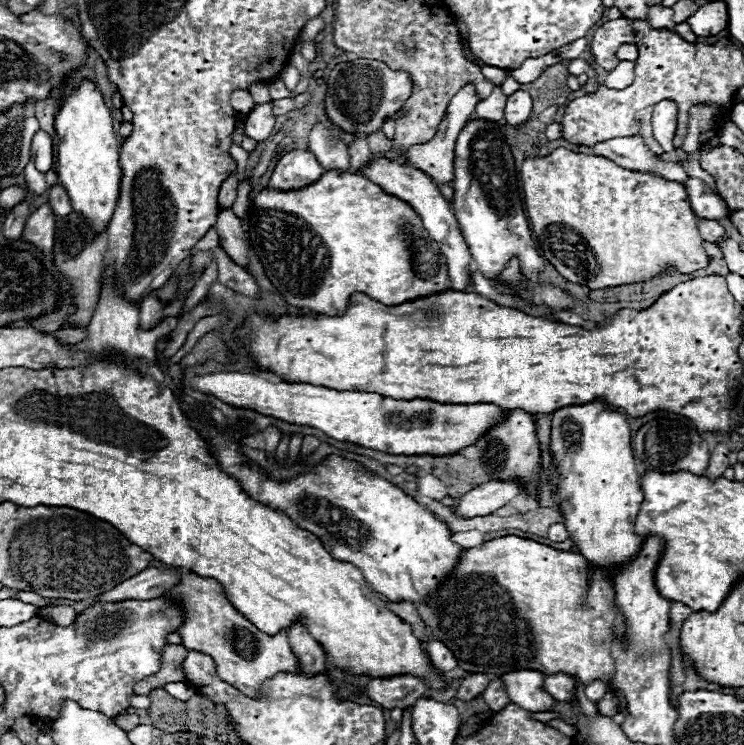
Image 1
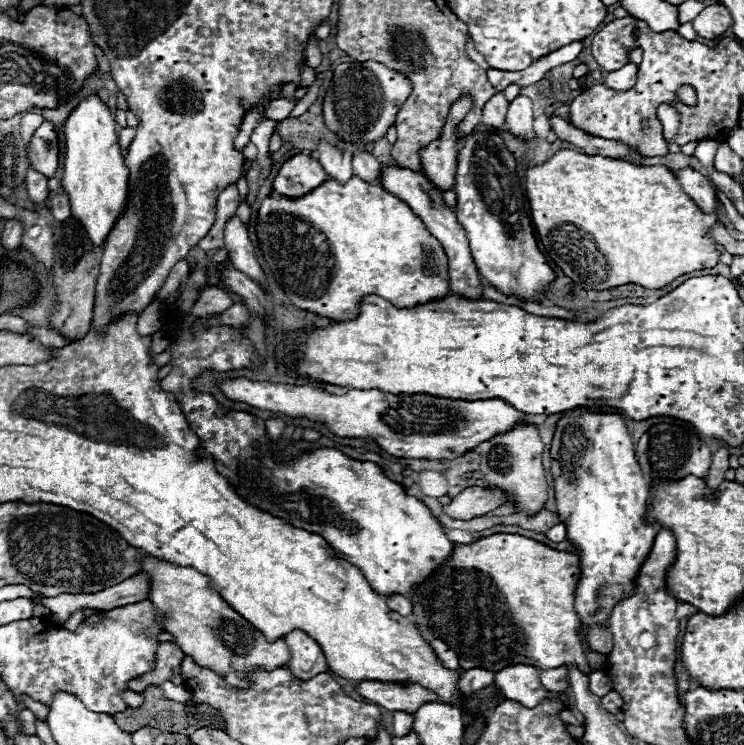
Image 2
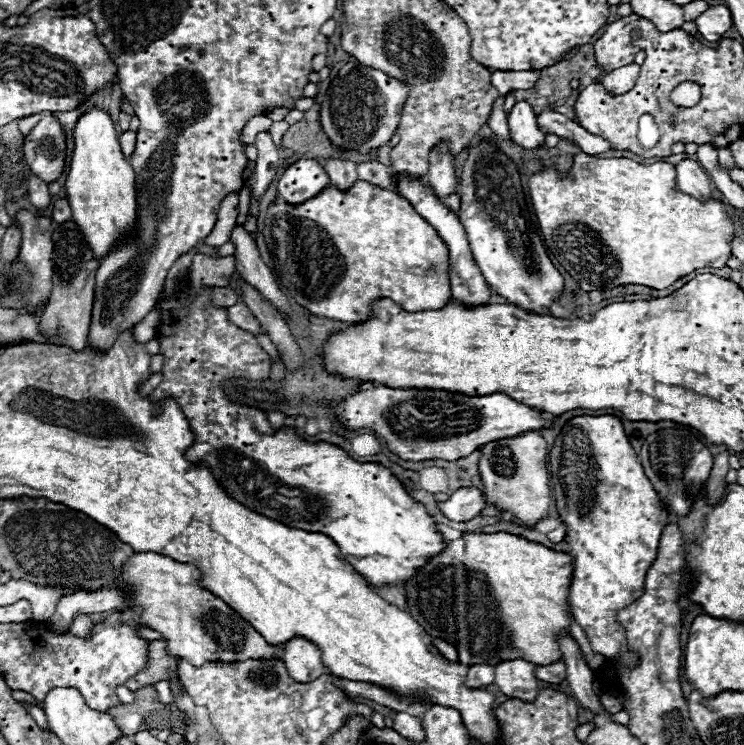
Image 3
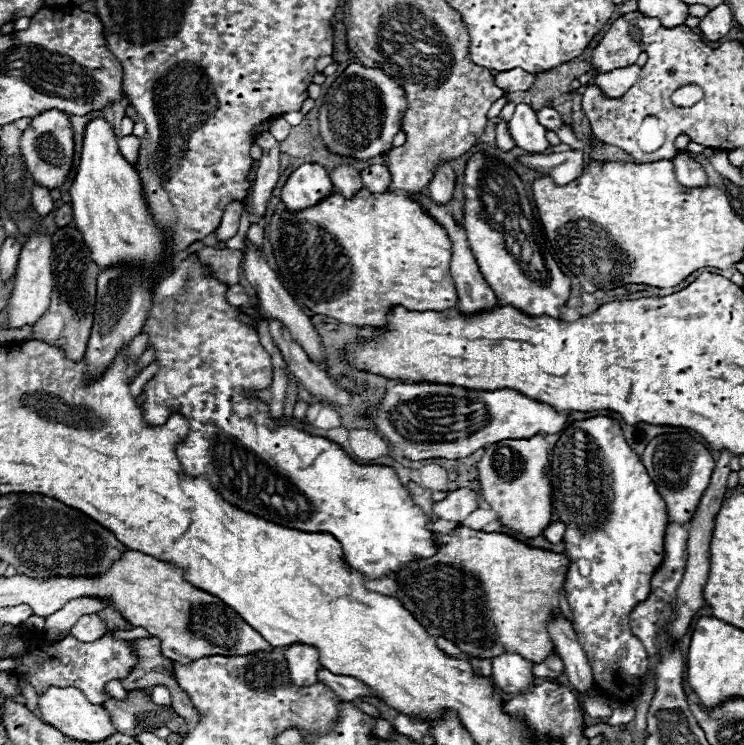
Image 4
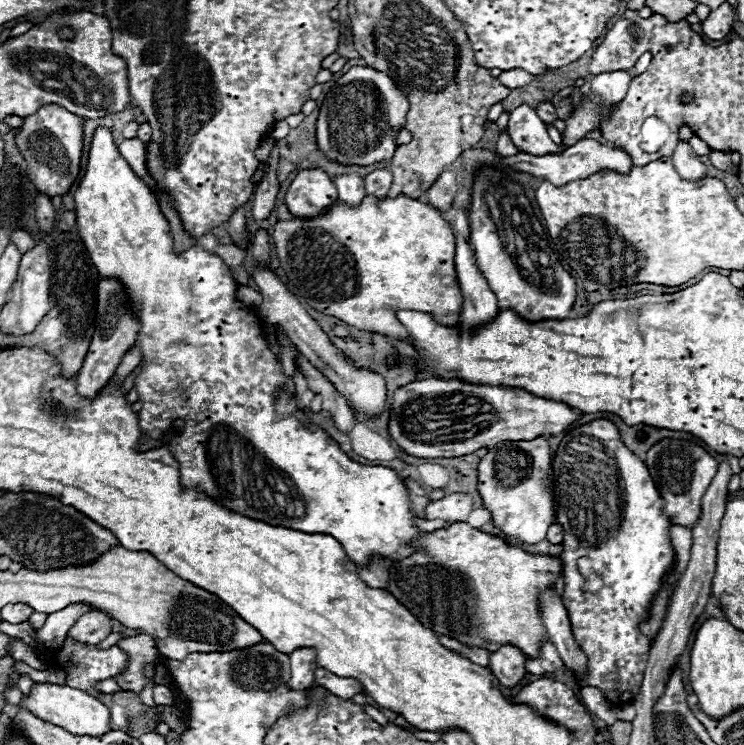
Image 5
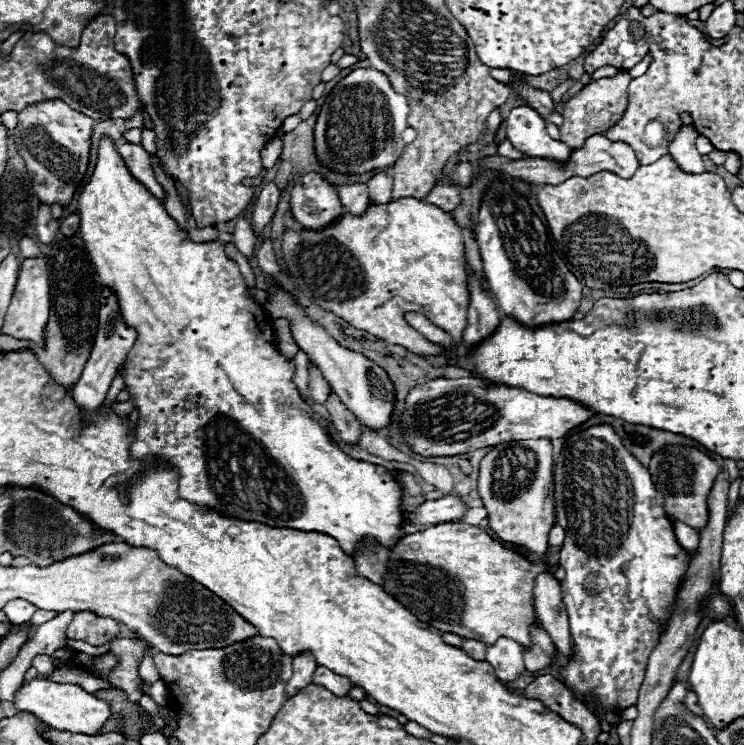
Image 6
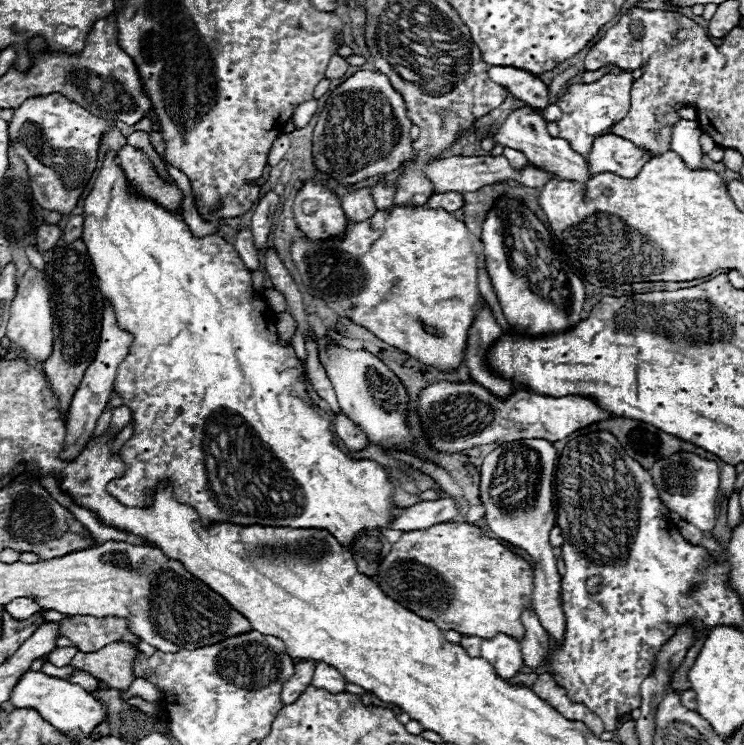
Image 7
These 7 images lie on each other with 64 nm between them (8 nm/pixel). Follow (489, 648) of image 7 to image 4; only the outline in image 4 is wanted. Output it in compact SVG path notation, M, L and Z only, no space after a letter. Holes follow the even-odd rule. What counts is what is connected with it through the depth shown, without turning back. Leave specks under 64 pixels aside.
M502 654L492 660L494 684L506 694L524 694L532 686L532 662L518 654Z

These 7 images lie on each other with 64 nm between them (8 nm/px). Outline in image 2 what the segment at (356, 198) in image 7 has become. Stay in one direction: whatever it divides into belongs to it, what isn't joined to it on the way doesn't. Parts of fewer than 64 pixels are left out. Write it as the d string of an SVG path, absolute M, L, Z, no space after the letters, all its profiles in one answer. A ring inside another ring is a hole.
M326 140L320 142L320 148L316 152L318 152L318 162L322 164L328 176L336 178L338 182L346 182L352 176L352 156L350 154L338 150Z

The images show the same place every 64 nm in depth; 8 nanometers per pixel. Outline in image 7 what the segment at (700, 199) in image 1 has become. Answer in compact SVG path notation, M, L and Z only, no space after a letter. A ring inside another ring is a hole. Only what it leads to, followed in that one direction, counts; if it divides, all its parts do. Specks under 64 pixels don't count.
M678 120L678 124L674 126L674 132L672 132L672 142L670 142L670 150L676 152L684 164L688 168L700 168L700 158L702 158L702 152L700 152L700 126L694 122L694 120Z

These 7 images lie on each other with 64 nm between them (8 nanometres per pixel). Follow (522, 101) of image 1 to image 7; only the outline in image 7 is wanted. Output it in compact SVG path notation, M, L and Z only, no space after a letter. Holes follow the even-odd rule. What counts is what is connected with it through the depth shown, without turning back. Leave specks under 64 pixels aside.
M526 106L526 108L514 110L504 120L504 124L500 124L496 142L500 142L502 146L510 146L514 150L524 152L524 156L528 158L530 164L534 164L538 168L546 168L548 172L554 172L562 180L580 180L580 182L586 182L590 178L588 166L586 166L584 158L578 152L574 152L566 140L550 136L548 130L546 130L546 120L534 108Z

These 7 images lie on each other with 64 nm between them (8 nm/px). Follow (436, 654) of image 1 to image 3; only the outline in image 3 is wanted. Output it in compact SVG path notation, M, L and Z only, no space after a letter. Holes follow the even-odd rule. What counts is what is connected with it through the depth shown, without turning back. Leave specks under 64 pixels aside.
M434 638L432 644L434 644L434 648L436 648L448 662L456 662L456 660L458 660L458 652L456 652L448 642L444 642L444 640L440 640L440 638Z

